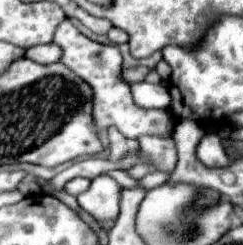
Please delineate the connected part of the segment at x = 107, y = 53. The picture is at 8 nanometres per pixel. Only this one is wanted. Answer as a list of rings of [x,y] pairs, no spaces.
[[[63,20],[53,36],[53,44],[57,44],[63,50],[61,64],[65,64],[71,72],[75,72],[81,80],[85,80],[93,90],[93,128],[95,130],[107,130],[109,126],[115,126],[123,136],[127,138],[139,138],[143,134],[151,136],[165,136],[171,134],[175,128],[175,118],[171,110],[147,110],[135,104],[131,88],[121,78],[121,54],[115,44],[99,44],[83,36],[71,20]]]

